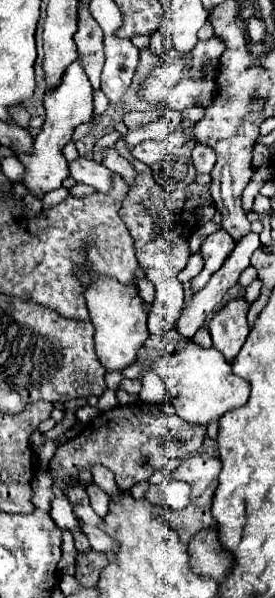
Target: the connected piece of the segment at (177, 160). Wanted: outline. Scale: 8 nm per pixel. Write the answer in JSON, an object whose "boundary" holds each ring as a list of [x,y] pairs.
{"boundary":[[[192,107],[182,111],[182,123],[176,131],[168,135],[164,141],[166,157],[152,165],[154,179],[165,187],[165,181],[180,181],[184,185],[192,183],[196,177],[196,169],[192,165],[192,147],[196,145],[196,137],[192,137],[192,127],[204,117],[202,107]]]}

